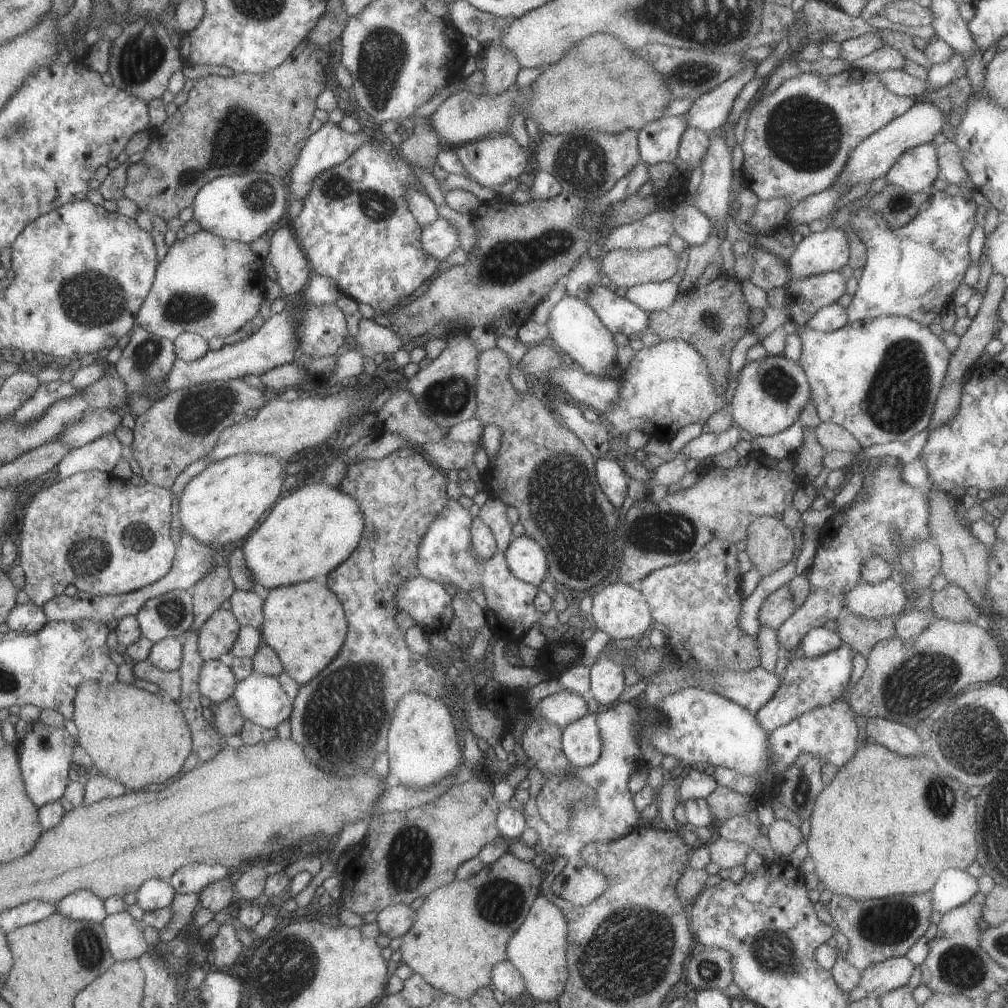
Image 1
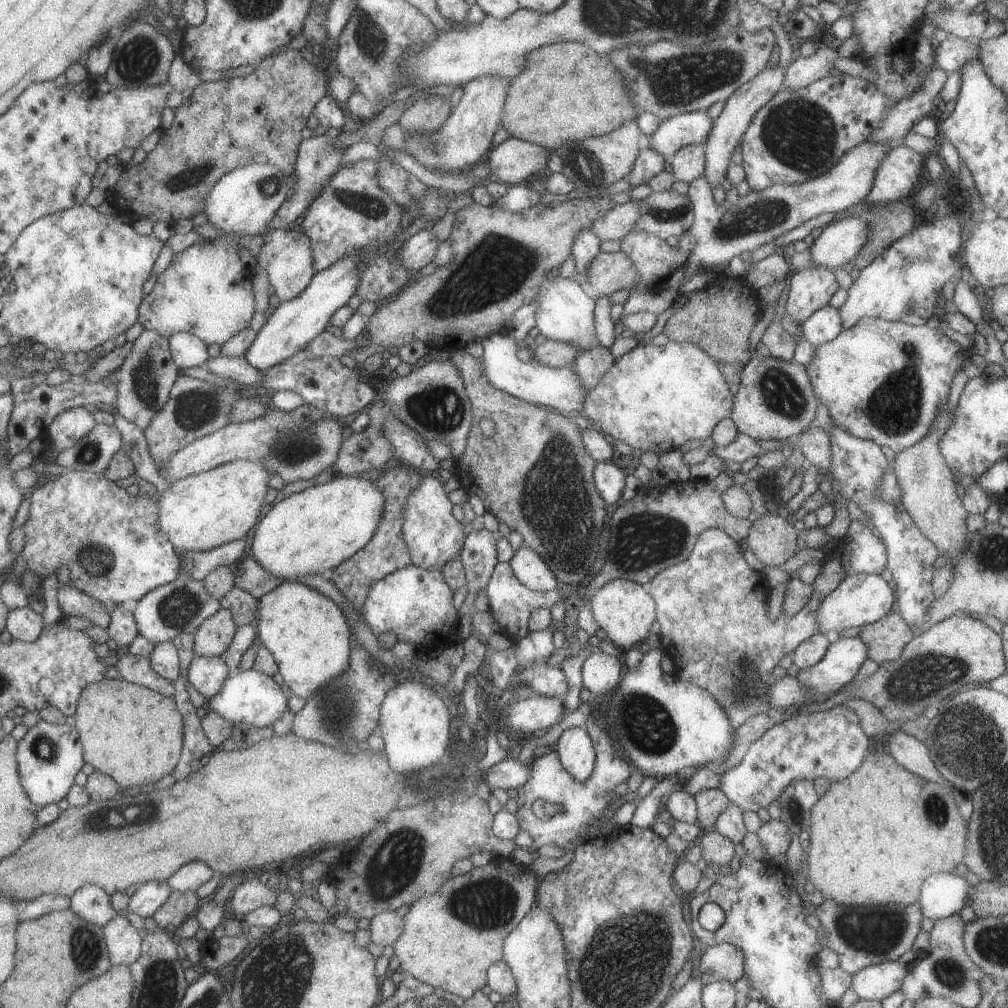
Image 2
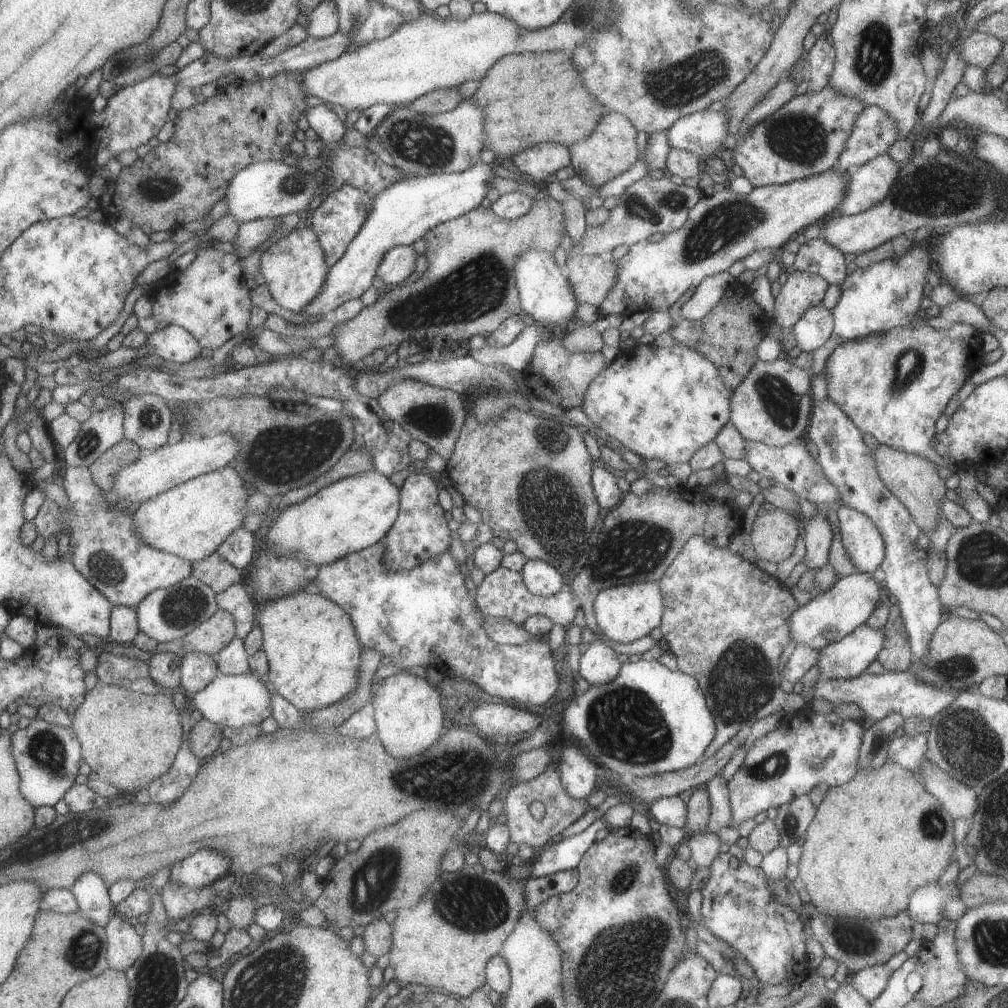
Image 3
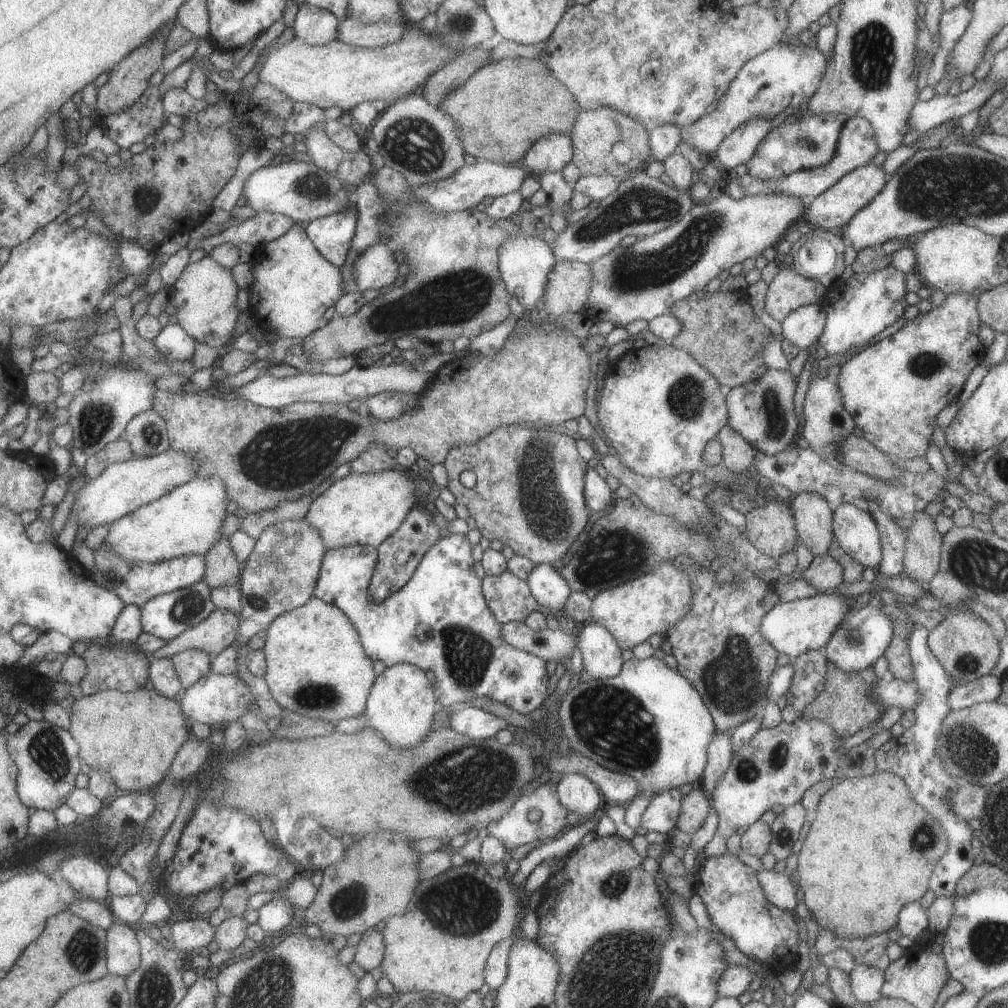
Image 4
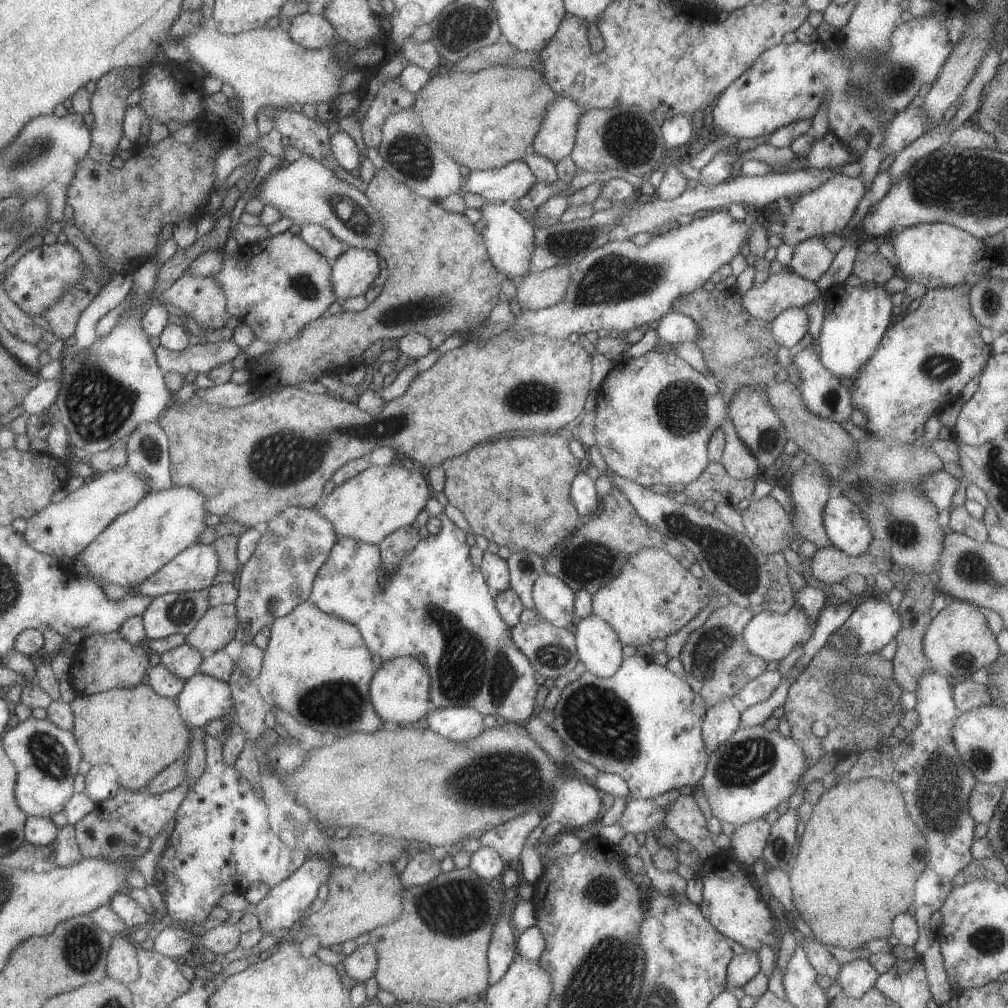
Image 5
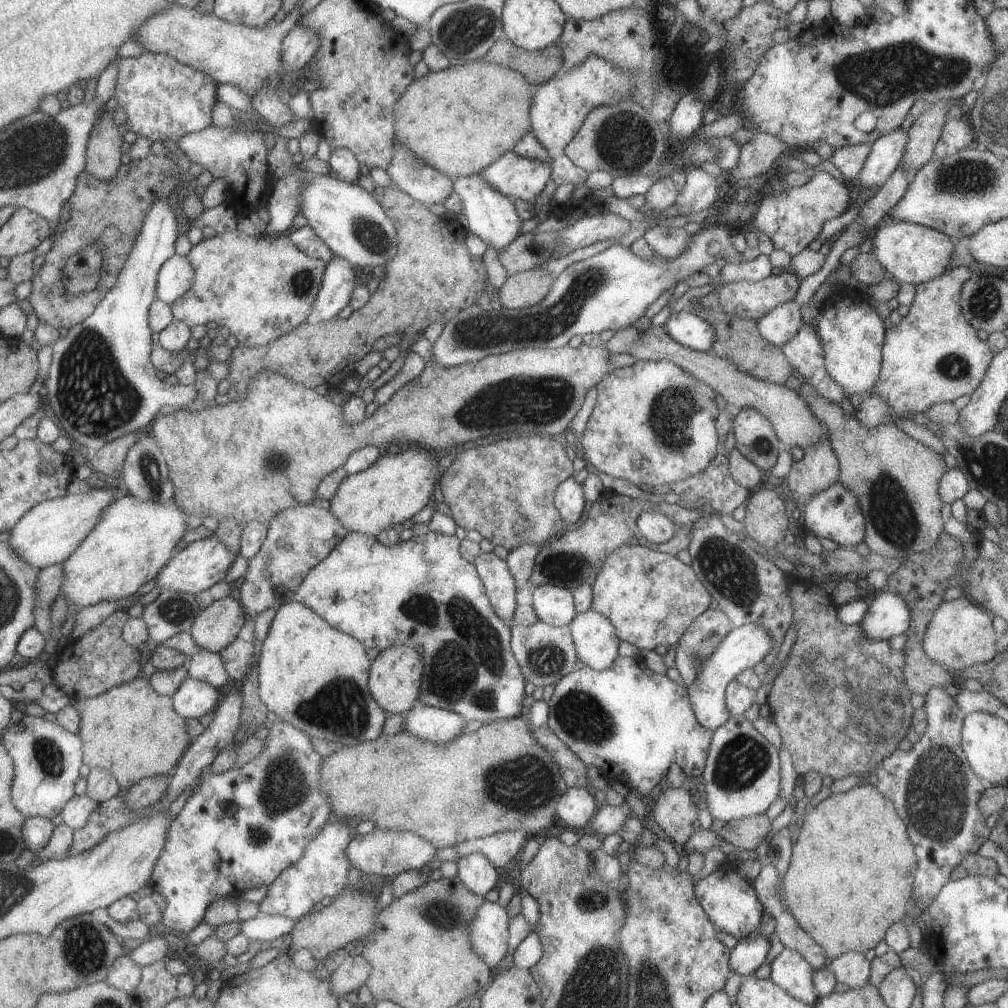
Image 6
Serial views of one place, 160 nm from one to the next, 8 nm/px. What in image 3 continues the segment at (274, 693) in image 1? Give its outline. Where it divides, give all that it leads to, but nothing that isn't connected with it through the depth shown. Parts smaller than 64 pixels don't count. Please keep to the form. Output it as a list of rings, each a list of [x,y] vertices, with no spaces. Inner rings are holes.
[[[254,673],[217,675],[205,688],[188,695],[193,701],[195,716],[207,719],[220,727],[241,728],[259,725],[271,714],[271,690],[261,683]]]

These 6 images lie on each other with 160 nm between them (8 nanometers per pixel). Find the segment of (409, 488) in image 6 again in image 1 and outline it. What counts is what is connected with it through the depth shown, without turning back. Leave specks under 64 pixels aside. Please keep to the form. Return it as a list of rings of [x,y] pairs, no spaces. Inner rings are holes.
[[[317,482],[313,486],[303,486],[299,490],[293,490],[288,496],[279,498],[277,504],[271,508],[271,512],[259,522],[259,527],[249,534],[242,546],[249,580],[255,586],[269,590],[311,581],[317,575],[326,576],[355,550],[361,536],[363,521],[357,501],[335,487]]]

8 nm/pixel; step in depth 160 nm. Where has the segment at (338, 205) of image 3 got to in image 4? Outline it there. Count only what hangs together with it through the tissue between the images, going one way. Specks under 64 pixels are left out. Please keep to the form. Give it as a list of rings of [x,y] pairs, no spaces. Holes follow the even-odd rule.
[[[347,207],[309,221],[304,228],[318,253],[337,268],[342,267],[347,260],[357,214],[357,211]]]

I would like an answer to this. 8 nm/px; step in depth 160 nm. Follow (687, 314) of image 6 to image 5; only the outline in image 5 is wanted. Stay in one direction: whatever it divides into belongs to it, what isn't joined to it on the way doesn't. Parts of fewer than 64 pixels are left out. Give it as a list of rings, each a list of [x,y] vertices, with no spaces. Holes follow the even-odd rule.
[[[673,311],[665,313],[659,320],[656,327],[658,340],[665,343],[676,345],[680,342],[696,342],[698,328],[688,316]]]

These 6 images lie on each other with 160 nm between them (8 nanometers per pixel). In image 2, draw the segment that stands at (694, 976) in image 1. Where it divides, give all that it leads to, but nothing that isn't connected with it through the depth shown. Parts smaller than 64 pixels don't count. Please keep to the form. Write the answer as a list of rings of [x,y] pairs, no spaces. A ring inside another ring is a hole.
[[[726,943],[715,944],[714,946],[707,947],[705,952],[701,954],[699,961],[694,964],[694,970],[699,978],[701,978],[703,985],[720,982],[721,980],[734,984],[745,974],[743,969],[743,954],[735,946],[730,946]]]

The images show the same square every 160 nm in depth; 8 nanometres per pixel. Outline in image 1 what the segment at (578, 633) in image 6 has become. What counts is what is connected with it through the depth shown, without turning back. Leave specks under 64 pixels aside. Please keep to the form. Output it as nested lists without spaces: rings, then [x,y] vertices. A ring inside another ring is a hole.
[[[601,657],[590,666],[592,698],[606,707],[627,697],[623,683],[624,669],[615,661]]]

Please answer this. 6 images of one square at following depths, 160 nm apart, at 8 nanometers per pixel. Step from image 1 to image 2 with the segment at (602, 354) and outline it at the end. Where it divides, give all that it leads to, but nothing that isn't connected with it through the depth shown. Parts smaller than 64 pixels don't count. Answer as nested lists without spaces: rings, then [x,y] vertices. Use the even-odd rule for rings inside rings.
[[[552,273],[544,280],[545,282],[542,283],[535,298],[538,301],[535,311],[535,326],[539,329],[539,333],[546,339],[570,343],[579,352],[591,350],[599,345],[593,329],[595,301],[583,293],[580,288],[581,284]]]

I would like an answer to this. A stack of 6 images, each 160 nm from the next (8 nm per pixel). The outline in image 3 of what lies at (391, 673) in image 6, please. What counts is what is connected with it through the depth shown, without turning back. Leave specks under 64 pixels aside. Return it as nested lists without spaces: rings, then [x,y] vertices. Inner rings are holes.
[[[397,674],[376,685],[369,711],[376,724],[376,733],[385,752],[396,759],[408,759],[427,750],[440,738],[446,712],[435,688],[412,674]]]

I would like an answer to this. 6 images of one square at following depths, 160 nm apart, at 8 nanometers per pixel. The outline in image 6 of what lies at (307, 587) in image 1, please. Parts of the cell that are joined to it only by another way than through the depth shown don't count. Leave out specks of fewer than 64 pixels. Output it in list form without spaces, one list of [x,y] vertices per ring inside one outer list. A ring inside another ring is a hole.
[[[293,600],[286,602],[276,610],[265,640],[258,645],[258,697],[267,710],[273,711],[278,719],[292,724],[310,738],[325,738],[343,747],[372,741],[381,734],[385,714],[368,689],[368,670],[371,662],[365,655],[365,650],[355,637],[329,626],[308,606]]]

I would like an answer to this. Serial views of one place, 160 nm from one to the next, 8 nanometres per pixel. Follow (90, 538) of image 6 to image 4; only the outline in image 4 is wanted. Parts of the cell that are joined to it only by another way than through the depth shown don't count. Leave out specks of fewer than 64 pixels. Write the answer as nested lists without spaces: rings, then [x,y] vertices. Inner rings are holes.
[[[193,477],[149,504],[141,505],[133,512],[114,520],[109,526],[103,543],[106,544],[106,549],[132,563],[139,561],[153,564],[181,555],[203,556],[214,545],[214,542],[225,537],[221,533],[221,526],[223,526],[223,518],[228,514],[225,511],[227,502],[225,486],[219,478]]]

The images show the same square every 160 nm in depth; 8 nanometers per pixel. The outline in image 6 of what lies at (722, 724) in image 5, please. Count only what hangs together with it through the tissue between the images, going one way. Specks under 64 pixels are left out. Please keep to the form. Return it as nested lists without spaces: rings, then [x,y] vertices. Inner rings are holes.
[[[745,623],[740,627],[733,627],[714,649],[713,654],[702,661],[697,678],[686,689],[692,712],[703,728],[713,732],[731,716],[724,699],[727,683],[737,673],[751,669],[757,662],[761,662],[772,649],[773,643],[767,629],[757,623]]]

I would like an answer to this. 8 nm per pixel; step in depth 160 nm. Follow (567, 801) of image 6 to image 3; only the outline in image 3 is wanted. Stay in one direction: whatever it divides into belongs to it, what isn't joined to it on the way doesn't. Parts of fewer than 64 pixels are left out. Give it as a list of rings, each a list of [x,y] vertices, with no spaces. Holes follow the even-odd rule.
[[[565,744],[556,763],[559,778],[567,794],[574,799],[586,799],[595,786],[595,766],[585,753],[573,744]]]

